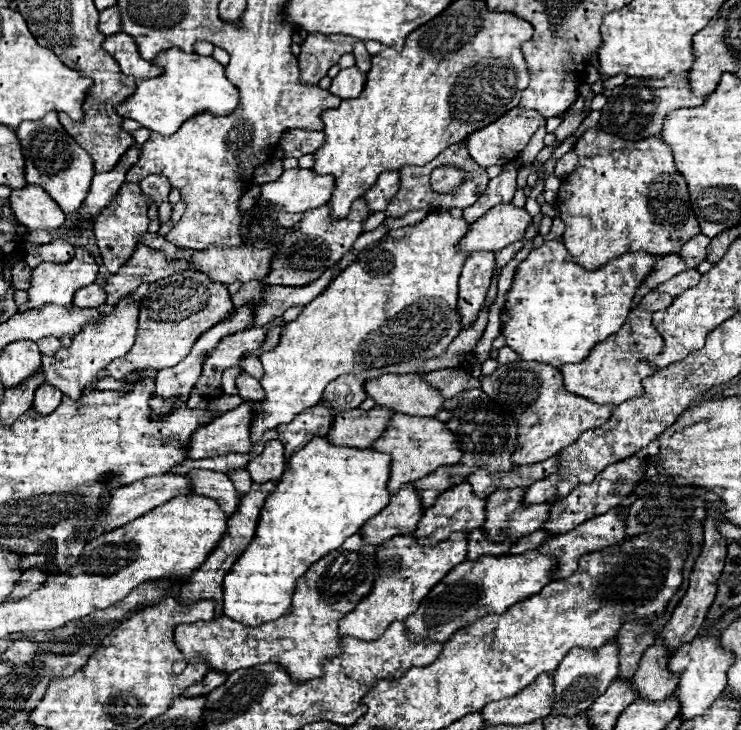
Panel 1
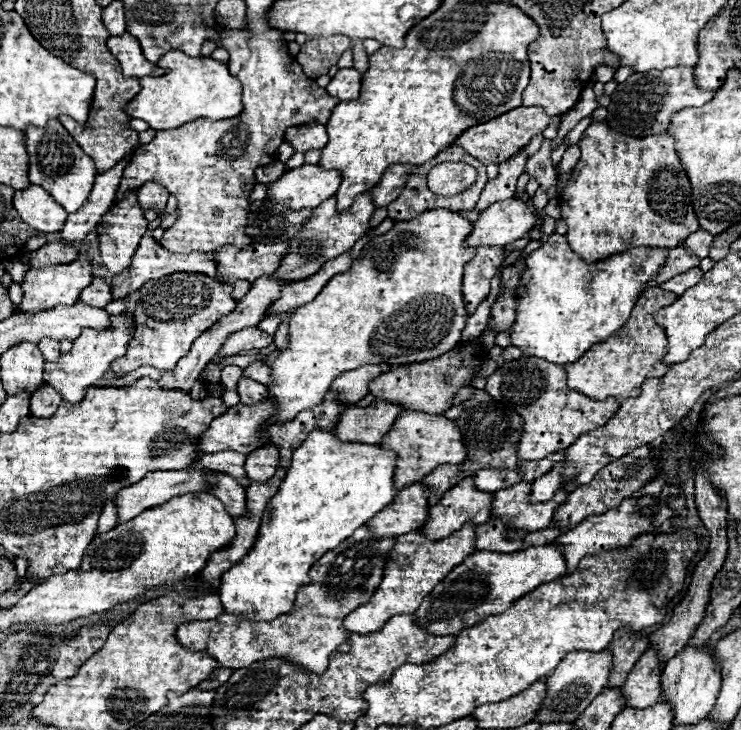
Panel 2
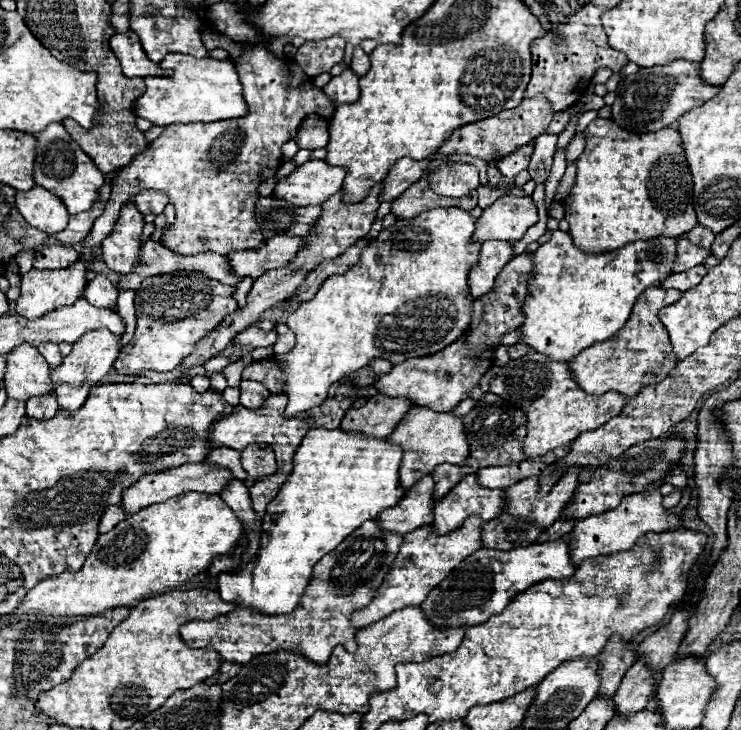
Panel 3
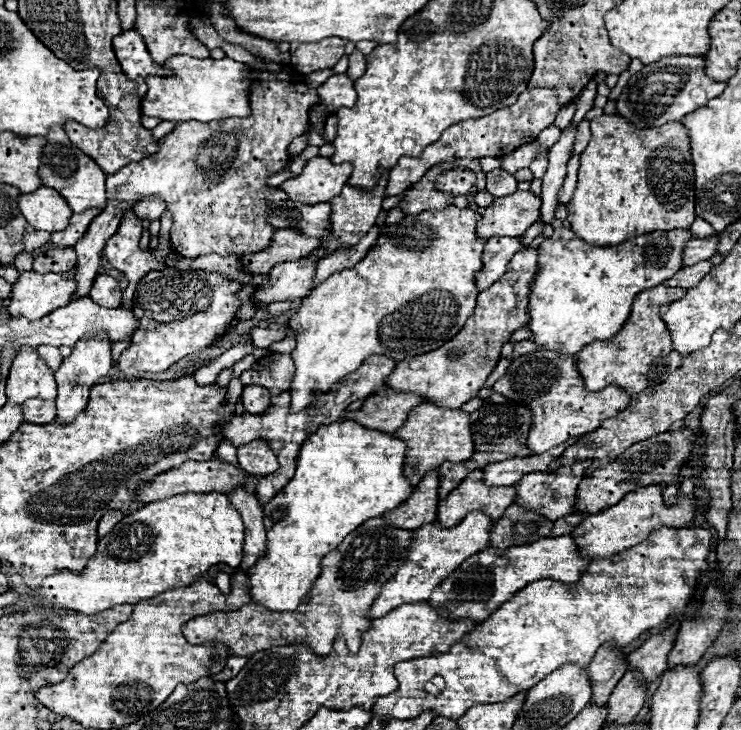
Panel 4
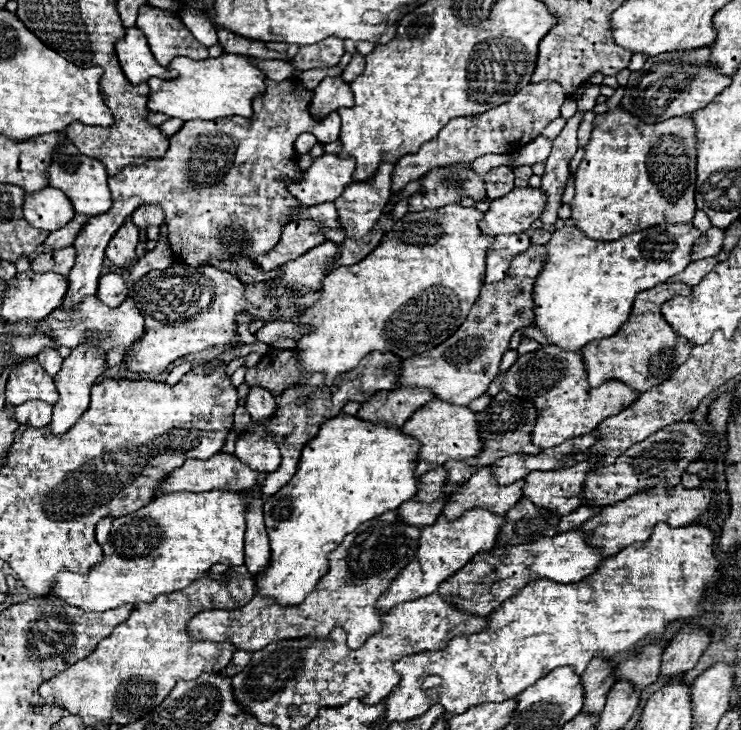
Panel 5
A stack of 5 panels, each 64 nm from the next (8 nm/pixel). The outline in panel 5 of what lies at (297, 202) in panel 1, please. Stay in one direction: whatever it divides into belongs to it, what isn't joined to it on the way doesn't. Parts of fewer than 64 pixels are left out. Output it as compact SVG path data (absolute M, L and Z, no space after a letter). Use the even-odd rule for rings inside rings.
M334 154L320 156L304 172L298 184L290 184L290 194L300 200L302 206L316 206L322 202L334 202L342 190L352 182L354 158L338 158Z

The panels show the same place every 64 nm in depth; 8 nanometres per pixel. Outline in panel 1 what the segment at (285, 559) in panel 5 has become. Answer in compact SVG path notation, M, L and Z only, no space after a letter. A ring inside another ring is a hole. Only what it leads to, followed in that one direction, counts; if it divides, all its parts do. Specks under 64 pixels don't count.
M314 438L308 442L300 452L292 454L284 466L282 478L276 484L274 492L266 498L260 520L258 532L242 554L242 560L234 564L230 576L224 580L224 614L244 626L260 626L266 622L278 620L290 604L296 580L322 556L336 550L348 536L356 534L360 526L380 514L382 508L390 502L390 494L386 488L390 474L390 456L382 452L374 452L370 448L346 448L334 446L326 438Z

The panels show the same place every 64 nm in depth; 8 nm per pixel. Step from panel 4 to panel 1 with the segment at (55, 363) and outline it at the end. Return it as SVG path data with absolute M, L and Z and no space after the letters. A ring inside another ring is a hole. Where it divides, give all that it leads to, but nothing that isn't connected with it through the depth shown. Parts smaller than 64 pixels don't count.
M44 336L44 338L38 340L36 344L40 346L40 350L42 350L44 354L54 354L54 352L60 348L60 340L54 338L54 336Z

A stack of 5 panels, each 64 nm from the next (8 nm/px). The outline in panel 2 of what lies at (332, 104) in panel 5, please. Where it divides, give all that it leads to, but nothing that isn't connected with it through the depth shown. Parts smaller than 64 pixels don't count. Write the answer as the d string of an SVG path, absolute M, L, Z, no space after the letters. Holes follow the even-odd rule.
M342 68L330 80L326 90L330 96L336 96L340 100L354 100L360 94L360 82L362 74L358 74L354 68ZM304 124L288 128L284 134L284 140L292 144L294 152L308 152L308 150L320 150L328 142L328 134L324 126L316 124Z

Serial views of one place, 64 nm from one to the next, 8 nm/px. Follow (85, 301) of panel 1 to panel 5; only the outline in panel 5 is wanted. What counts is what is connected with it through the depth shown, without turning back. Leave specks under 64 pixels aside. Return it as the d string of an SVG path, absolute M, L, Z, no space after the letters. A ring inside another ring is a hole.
M104 274L98 280L96 298L110 308L120 306L128 298L128 286L120 274Z

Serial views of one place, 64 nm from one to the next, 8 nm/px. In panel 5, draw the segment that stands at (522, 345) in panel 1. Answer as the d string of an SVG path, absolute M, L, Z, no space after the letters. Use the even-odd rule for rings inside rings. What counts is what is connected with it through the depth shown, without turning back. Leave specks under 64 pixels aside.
M660 224L646 228L642 232L634 232L628 236L622 236L614 242L596 242L586 238L576 228L560 228L552 234L550 242L546 244L546 262L542 266L542 272L536 278L534 284L534 328L538 328L548 344L554 344L562 350L578 352L582 346L586 346L592 340L602 340L614 336L622 324L628 320L634 296L638 292L650 290L660 282L666 282L674 274L682 272L690 262L690 252L694 246L694 240L698 240L700 230L696 230L692 224Z

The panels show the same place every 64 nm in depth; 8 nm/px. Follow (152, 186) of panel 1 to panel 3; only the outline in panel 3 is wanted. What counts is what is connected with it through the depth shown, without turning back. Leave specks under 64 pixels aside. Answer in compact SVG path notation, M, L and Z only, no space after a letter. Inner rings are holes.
M146 190L146 192L138 192L134 196L134 202L142 214L158 216L158 214L162 214L164 206L168 204L168 196L158 190Z

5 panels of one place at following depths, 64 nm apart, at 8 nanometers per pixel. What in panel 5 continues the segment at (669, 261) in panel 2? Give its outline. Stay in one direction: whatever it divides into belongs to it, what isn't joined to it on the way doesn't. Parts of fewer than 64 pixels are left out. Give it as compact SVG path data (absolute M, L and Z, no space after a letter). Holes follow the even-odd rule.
M712 226L704 236L700 236L694 242L694 248L692 248L692 254L690 254L690 262L716 256L722 250L722 238L724 238L724 230L718 230L718 228Z

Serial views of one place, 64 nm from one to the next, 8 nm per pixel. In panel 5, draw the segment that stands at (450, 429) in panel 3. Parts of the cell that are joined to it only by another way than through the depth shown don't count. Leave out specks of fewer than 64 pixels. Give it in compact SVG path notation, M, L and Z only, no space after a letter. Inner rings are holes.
M432 400L418 408L410 420L400 428L402 434L408 434L420 442L420 452L416 456L416 476L442 466L448 460L466 460L470 456L476 456L482 448L474 412L468 406L452 406L442 400Z

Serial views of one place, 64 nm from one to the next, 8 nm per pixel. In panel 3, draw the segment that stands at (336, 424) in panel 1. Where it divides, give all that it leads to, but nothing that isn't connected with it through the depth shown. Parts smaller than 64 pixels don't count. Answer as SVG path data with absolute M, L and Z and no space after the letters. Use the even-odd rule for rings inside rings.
M372 396L366 406L350 408L340 424L344 432L358 432L368 438L386 438L410 408L406 398Z

